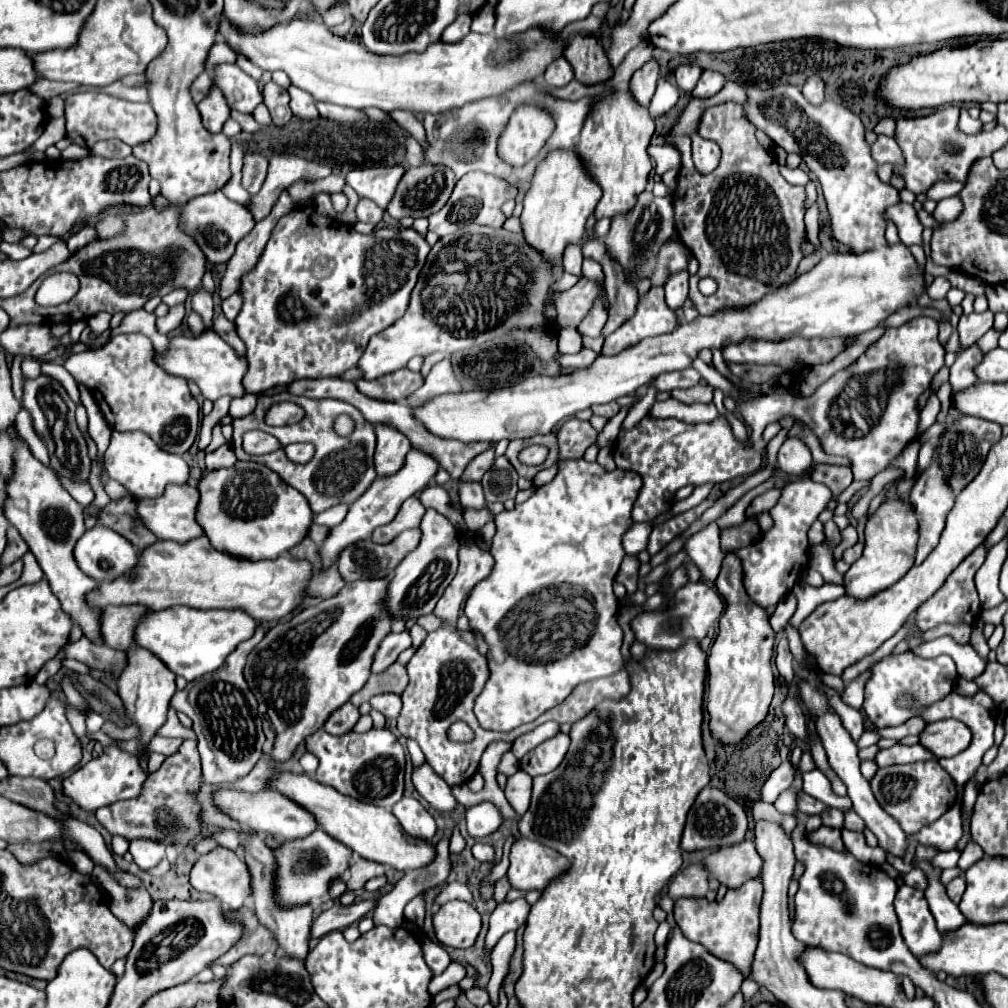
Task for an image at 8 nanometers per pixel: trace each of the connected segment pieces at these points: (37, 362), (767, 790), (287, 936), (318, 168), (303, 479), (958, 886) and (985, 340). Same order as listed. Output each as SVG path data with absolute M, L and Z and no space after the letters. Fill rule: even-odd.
M27 356L23 360L23 376L39 376L41 374L41 358L33 358L33 356Z
M781 764L777 770L773 770L773 774L767 778L765 786L761 788L761 798L765 802L775 802L779 798L781 792L785 792L795 778L795 768L793 764Z
M241 832L241 846L245 850L245 862L249 866L251 872L251 896L245 900L245 908L251 908L257 916L257 920L261 922L261 926L265 926L277 946L285 952L285 956L289 958L299 958L303 960L309 952L309 928L311 928L311 920L313 920L313 906L301 906L301 908L281 908L275 902L273 896L273 850L267 848L263 836L259 832Z
M273 154L269 160L267 178L257 196L253 196L249 210L255 220L263 220L269 216L273 206L277 204L281 192L299 180L321 180L331 174L331 166L319 162L303 160L291 154Z
M279 392L273 396L259 396L257 400L257 408L243 416L243 418L235 418L233 420L233 450L237 454L239 460L253 460L257 464L263 464L267 468L271 468L273 472L277 472L281 476L281 480L285 480L289 486L293 486L295 490L299 490L307 502L309 508L319 514L323 510L329 510L335 504L353 504L375 480L375 468L373 468L373 452L375 452L375 432L371 430L371 424L361 416L361 412L357 412L357 408L353 408L347 402L341 400L311 400L305 396L295 396L289 392ZM281 400L291 400L297 406L301 406L305 410L305 416L289 426L281 426L281 428L273 428L265 424L265 412L269 410L269 406L273 402L281 402ZM339 414L349 414L355 420L355 430L349 438L341 438L333 432L333 422ZM247 430L263 430L271 436L275 436L281 444L279 450L275 450L273 454L263 454L263 456L253 456L247 454L241 448L241 436ZM293 442L311 442L315 446L315 456L311 462L307 464L295 464L285 456L285 446L293 444Z
M959 876L959 878L955 878L955 880L951 880L951 882L947 884L947 894L949 894L949 898L951 898L955 904L959 904L963 892L965 892L965 878L963 878L963 876Z
M991 328L977 344L981 344L981 350L983 350L983 354L985 352L989 352L989 350L993 350L995 346L997 346L997 338L999 338L1000 333L997 332L994 328Z

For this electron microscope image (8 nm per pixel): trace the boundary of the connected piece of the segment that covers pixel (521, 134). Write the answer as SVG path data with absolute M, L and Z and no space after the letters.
M521 106L513 112L505 132L499 138L499 154L505 162L523 166L537 156L551 132L553 120L549 120L545 112L533 106Z

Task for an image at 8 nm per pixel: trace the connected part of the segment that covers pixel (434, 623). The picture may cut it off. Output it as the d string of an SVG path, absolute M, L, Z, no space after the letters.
M425 614L425 616L417 618L417 624L421 624L427 632L433 632L433 630L439 630L443 626L443 620L435 614Z

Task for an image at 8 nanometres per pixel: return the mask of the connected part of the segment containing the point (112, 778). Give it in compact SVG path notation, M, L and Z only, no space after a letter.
M111 746L107 748L99 758L93 758L83 768L73 772L63 782L63 792L73 798L81 808L85 810L97 810L105 804L111 804L113 800L127 800L133 796L139 796L143 790L143 782L147 778L147 772L139 766L137 756L129 752L121 752L119 748Z

